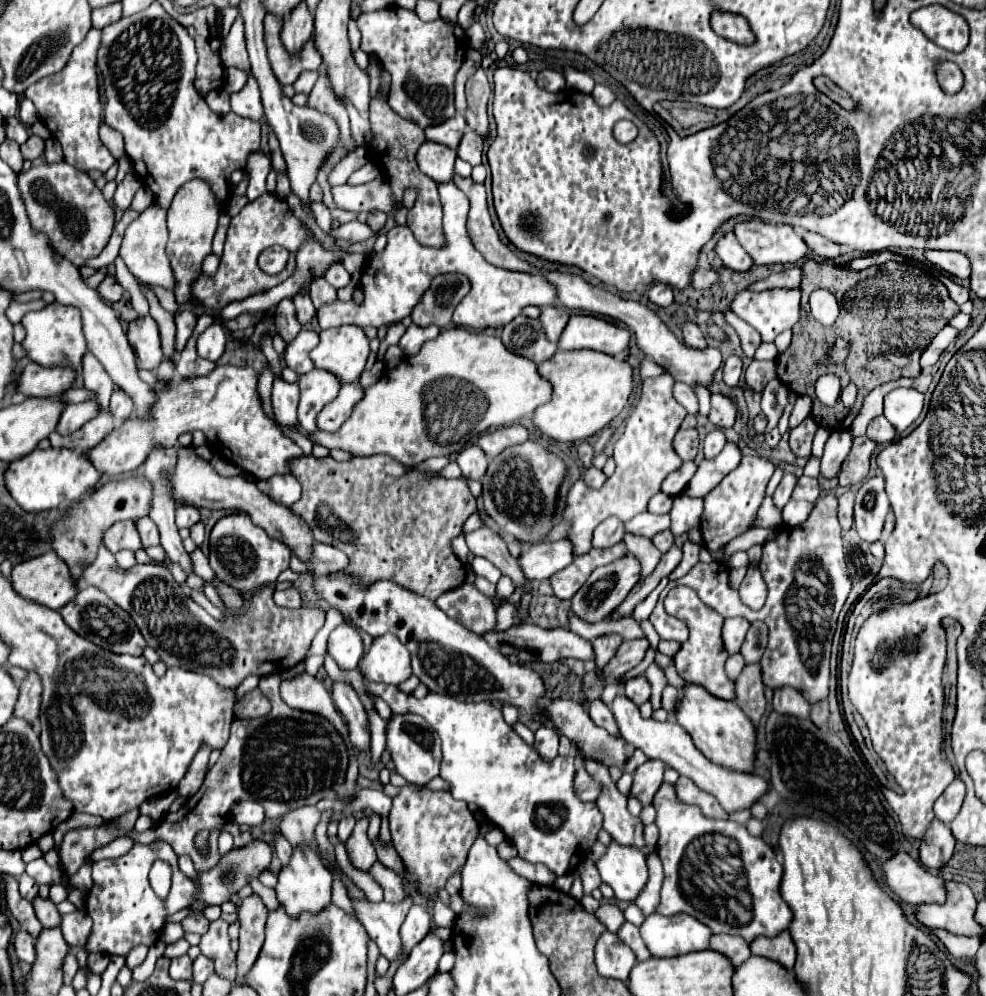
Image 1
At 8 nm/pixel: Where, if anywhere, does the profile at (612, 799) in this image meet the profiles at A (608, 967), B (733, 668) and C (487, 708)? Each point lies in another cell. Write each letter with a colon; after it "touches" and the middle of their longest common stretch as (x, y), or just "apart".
A: apart
B: apart
C: touches (600, 813)

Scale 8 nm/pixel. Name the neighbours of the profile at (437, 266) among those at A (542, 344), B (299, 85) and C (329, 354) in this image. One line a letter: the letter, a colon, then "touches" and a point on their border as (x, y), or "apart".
A: touches (510, 321)
B: apart
C: touches (343, 324)

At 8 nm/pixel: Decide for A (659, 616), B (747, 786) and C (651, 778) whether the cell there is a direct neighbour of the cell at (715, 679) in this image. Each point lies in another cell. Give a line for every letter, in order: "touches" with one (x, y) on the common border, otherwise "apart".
A: touches (676, 618)
B: apart
C: apart

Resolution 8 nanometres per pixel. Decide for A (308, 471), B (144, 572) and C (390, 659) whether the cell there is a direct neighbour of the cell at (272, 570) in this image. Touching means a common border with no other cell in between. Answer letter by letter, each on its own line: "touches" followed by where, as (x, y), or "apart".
A: apart
B: touches (229, 584)
C: apart

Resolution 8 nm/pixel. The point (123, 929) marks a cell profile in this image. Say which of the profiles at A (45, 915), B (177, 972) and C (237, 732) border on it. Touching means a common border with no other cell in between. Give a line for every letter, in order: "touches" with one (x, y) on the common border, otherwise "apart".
A: apart
B: apart
C: touches (160, 839)

